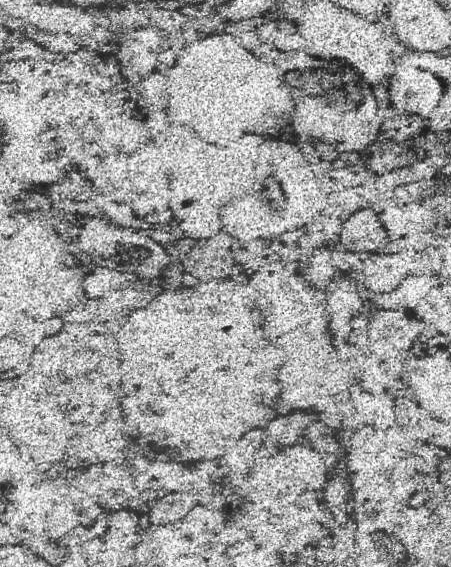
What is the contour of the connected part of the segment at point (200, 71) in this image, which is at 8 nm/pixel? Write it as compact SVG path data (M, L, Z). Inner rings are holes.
M228 33L208 35L184 45L178 51L176 65L166 75L166 113L170 127L186 127L196 133L208 145L226 147L238 141L242 135L260 135L274 131L290 131L290 117L294 113L292 99L282 89L278 77L264 67L256 57L236 45L236 37Z

